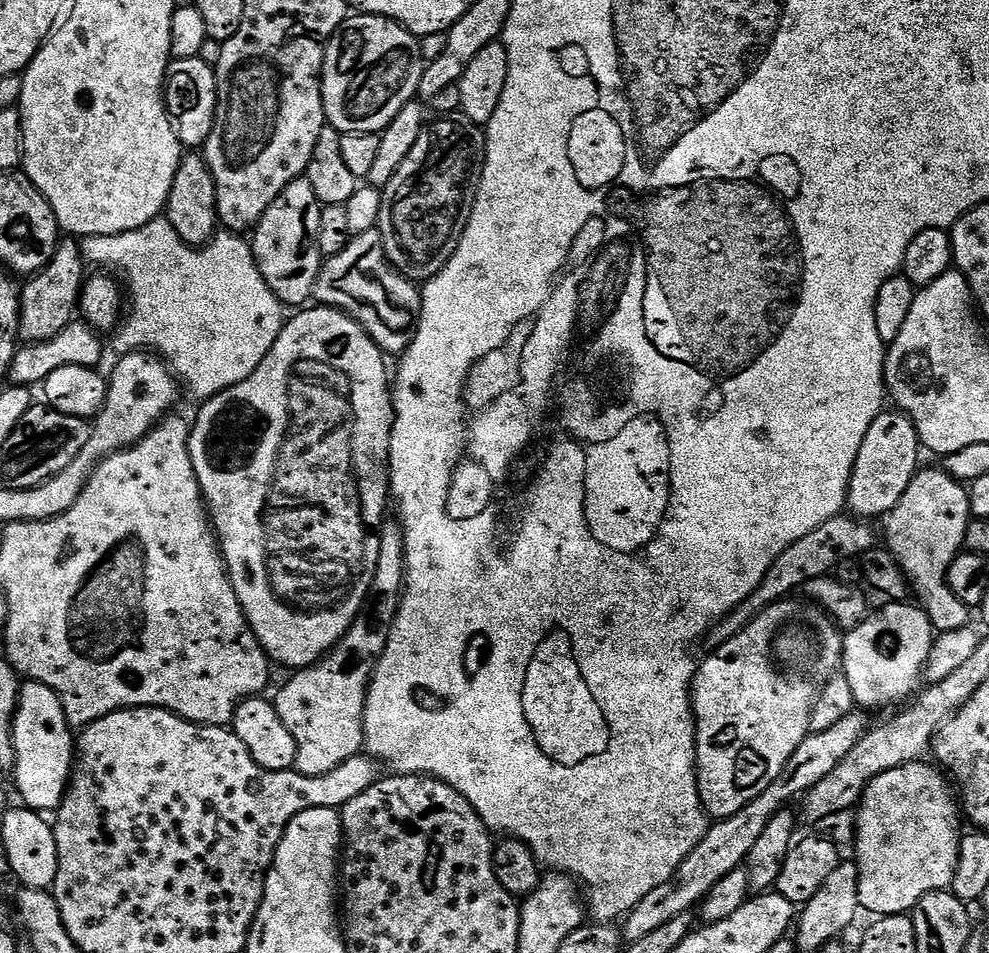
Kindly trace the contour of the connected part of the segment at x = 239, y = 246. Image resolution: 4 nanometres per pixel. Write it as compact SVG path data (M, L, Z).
M166 218L151 220L138 230L114 234L110 238L89 239L87 259L100 263L104 270L113 264L124 275L126 296L132 299L132 309L129 312L127 309L115 333L115 355L129 356L134 350L151 350L172 369L177 381L188 387L189 394L197 396L200 402L250 378L262 358L270 354L270 346L274 346L278 334L284 329L286 308L274 290L270 290L266 278L262 278L251 243L244 239L243 235L220 230L203 248L191 248L178 238L178 230L174 230Z

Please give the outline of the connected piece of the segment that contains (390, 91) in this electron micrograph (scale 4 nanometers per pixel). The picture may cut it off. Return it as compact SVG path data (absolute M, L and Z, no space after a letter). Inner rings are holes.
M352 14L343 20L324 51L324 75L320 89L324 99L324 119L331 127L346 132L383 132L398 113L413 103L419 93L419 80L423 76L426 61L420 53L420 42L401 24L395 24L384 16Z

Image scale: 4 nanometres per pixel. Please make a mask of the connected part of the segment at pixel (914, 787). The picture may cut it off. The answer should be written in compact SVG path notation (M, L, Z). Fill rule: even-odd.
M924 763L903 764L901 768L878 774L878 778L864 787L864 795L860 798L854 845L856 889L861 909L865 913L873 912L871 915L876 918L911 913L914 905L926 894L952 887L954 870L958 866L962 816L945 773L931 763Z

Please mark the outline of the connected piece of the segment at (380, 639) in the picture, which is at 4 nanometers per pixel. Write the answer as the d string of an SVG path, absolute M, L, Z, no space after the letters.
M388 518L380 526L378 566L362 610L343 638L321 660L309 668L293 671L289 675L292 677L274 695L278 718L282 718L294 738L295 771L302 775L330 774L330 770L342 766L342 762L361 755L368 687L388 645L405 583L404 528L399 519Z

